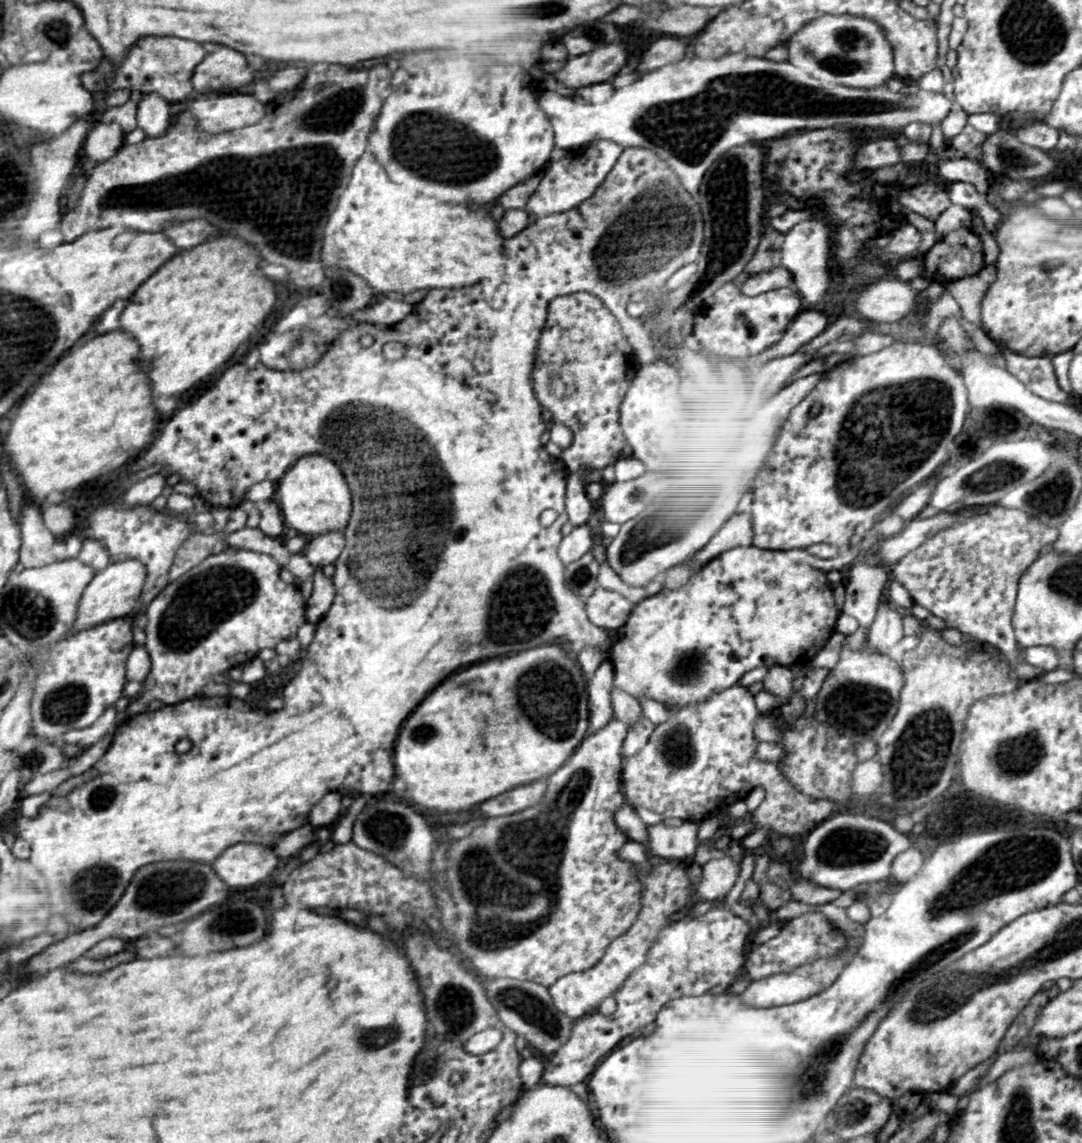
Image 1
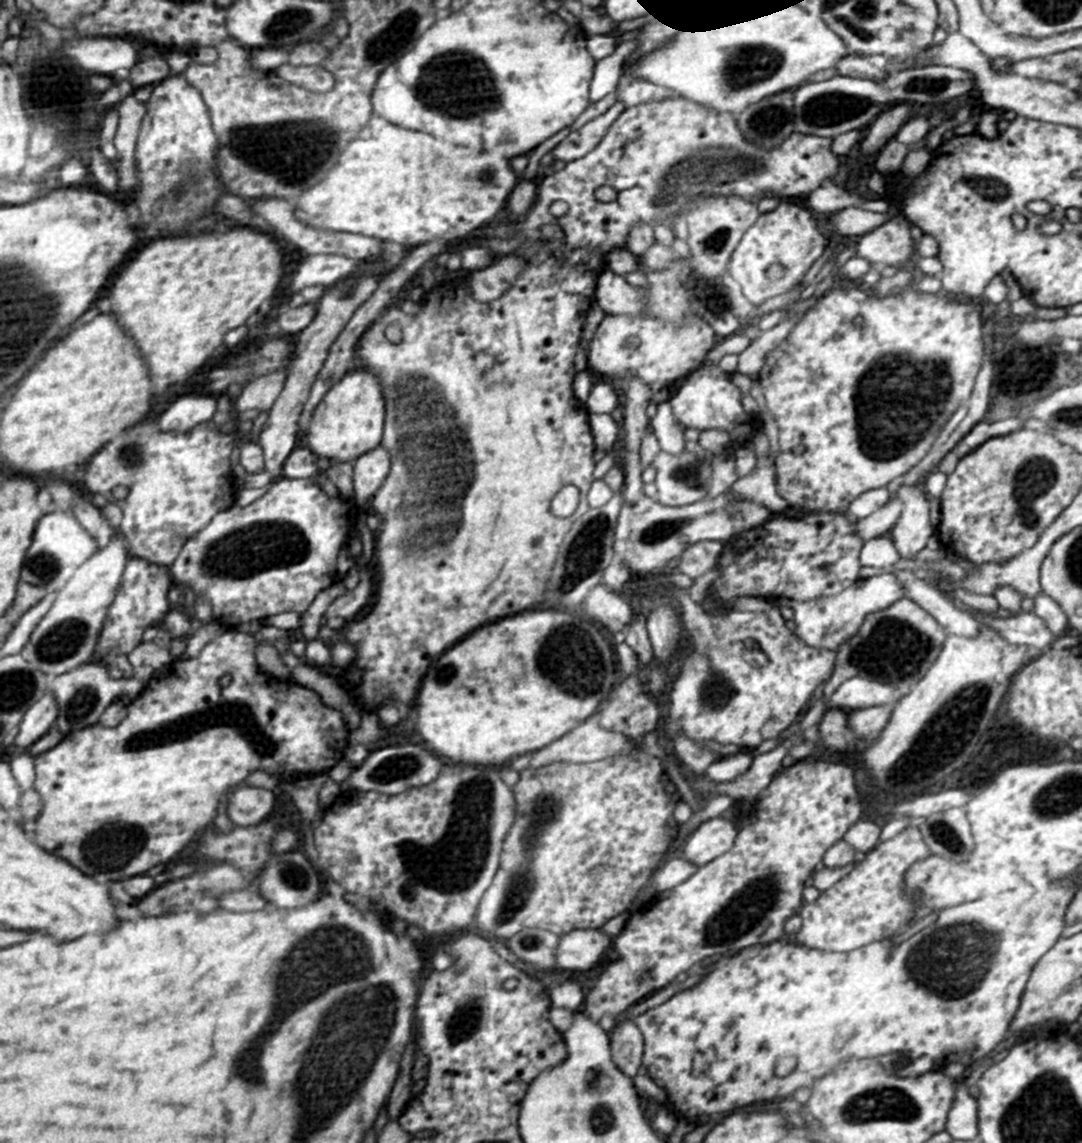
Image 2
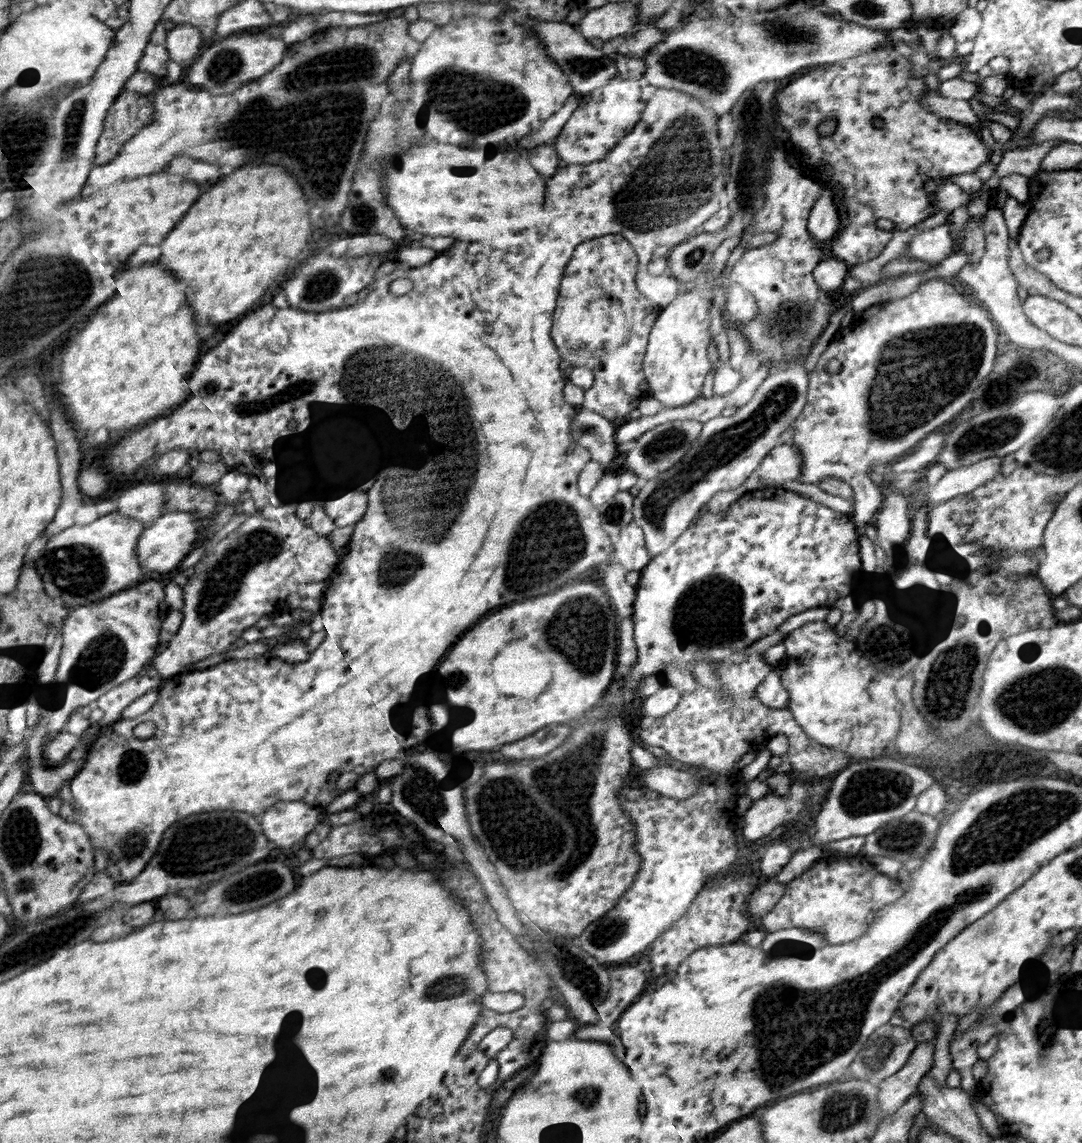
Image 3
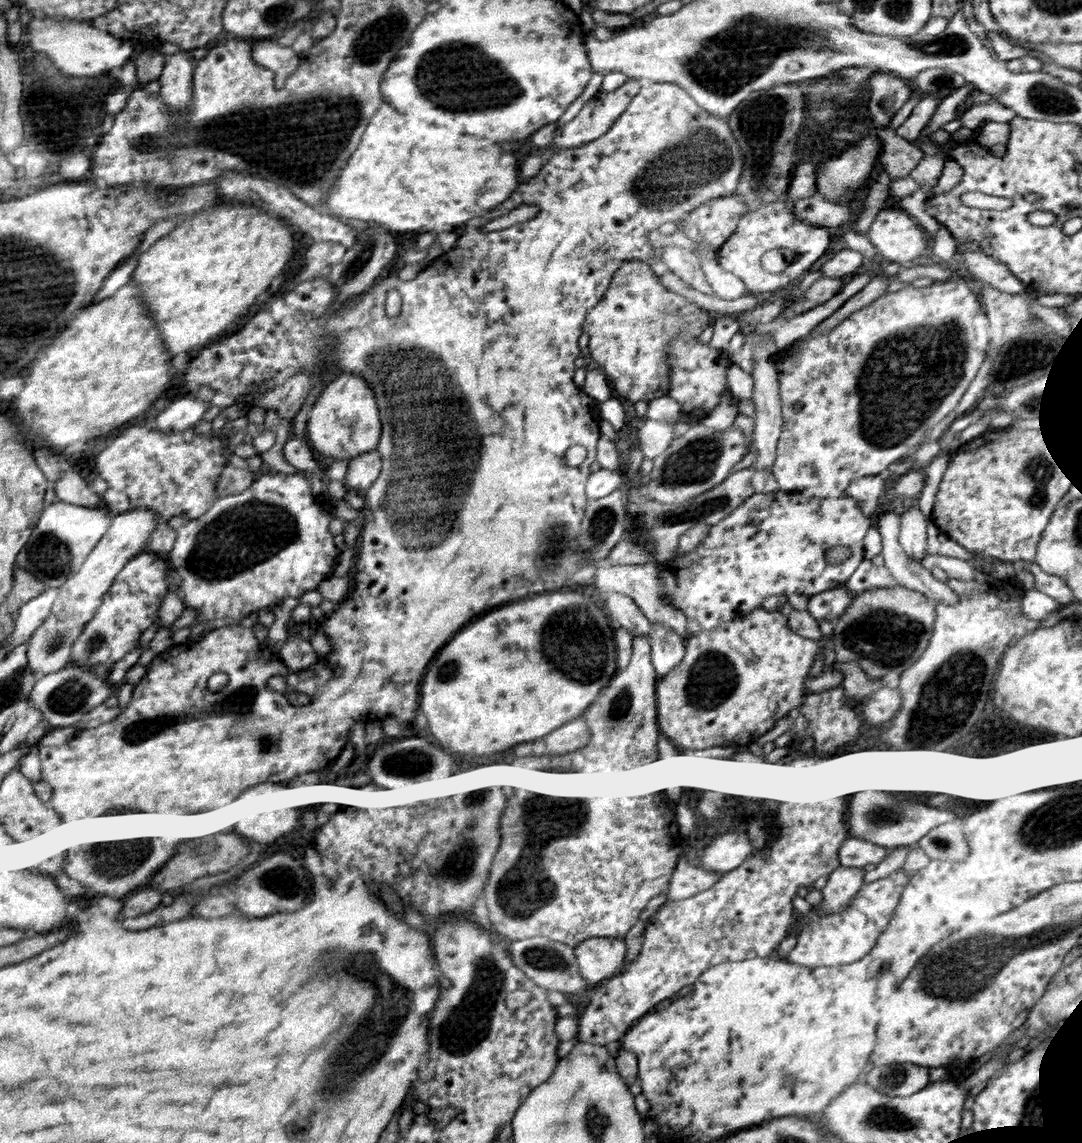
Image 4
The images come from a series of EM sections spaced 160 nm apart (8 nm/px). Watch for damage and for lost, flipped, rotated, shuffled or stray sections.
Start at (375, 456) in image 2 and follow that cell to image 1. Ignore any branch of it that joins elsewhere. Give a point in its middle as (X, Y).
(325, 550)

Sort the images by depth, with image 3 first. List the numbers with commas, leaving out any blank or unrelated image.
3, 1, 4, 2

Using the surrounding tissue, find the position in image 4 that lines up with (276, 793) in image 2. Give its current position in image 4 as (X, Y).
(275, 785)

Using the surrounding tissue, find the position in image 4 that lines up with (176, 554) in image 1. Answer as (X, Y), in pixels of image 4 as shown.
(206, 492)

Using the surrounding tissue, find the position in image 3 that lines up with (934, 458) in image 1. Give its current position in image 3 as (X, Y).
(961, 401)

